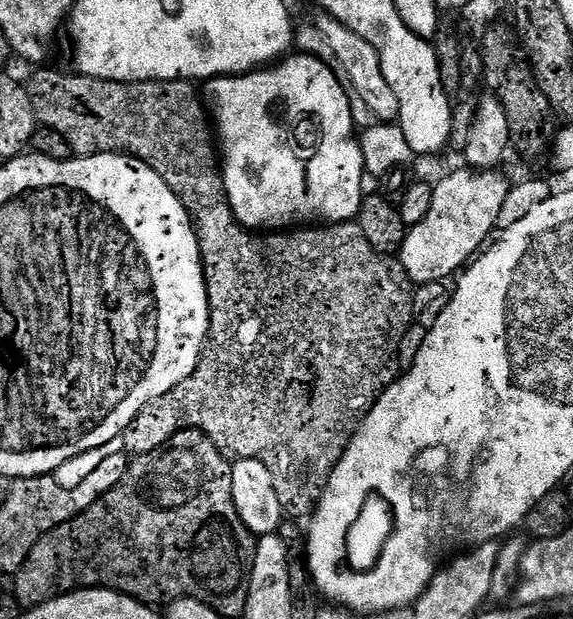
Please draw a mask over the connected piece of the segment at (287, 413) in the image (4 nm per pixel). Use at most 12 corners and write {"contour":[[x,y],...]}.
{"contour":[[38,69],[75,156],[190,214],[210,333],[121,434],[203,431],[313,516],[415,288],[357,221],[255,233],[203,96]]}

